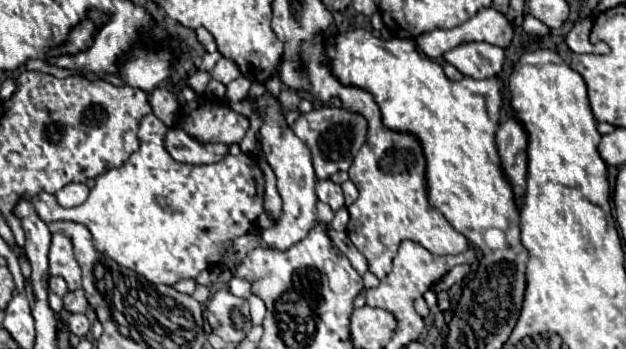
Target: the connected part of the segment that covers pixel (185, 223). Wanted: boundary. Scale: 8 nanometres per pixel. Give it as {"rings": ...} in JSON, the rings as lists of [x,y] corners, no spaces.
{"rings":[[[147,115],[139,127],[141,147],[135,151],[121,167],[109,169],[97,177],[83,205],[65,209],[57,203],[55,195],[39,193],[31,199],[37,215],[43,221],[77,221],[89,227],[95,249],[115,259],[119,265],[137,271],[151,283],[175,285],[181,279],[197,277],[201,271],[211,269],[221,263],[225,251],[231,247],[233,239],[247,235],[257,227],[257,217],[263,211],[263,187],[253,179],[253,173],[263,173],[257,159],[245,153],[225,155],[219,163],[211,165],[187,165],[177,163],[165,149],[165,135],[171,127],[163,125],[155,115]]]}

